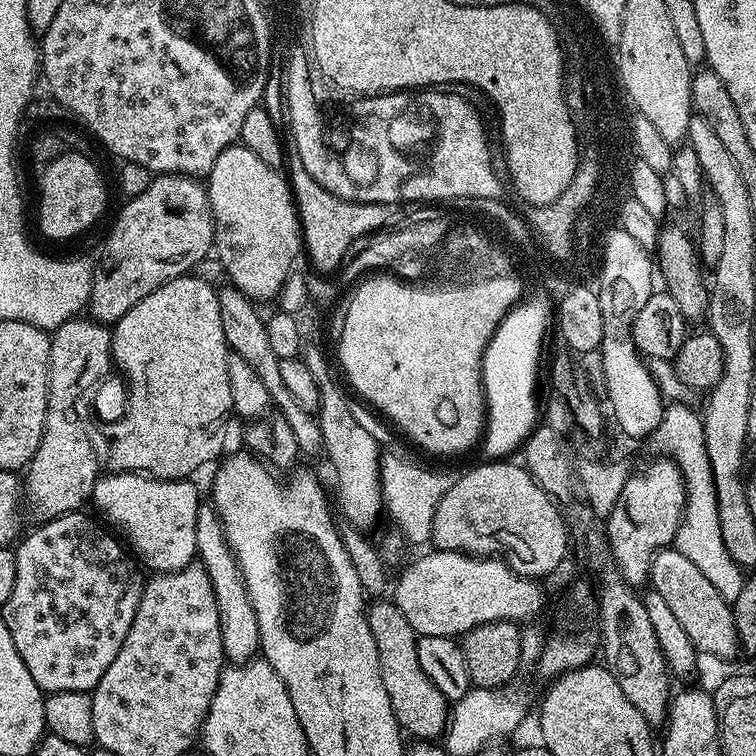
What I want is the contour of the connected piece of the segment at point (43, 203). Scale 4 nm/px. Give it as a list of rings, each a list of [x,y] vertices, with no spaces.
[[[65,150],[54,162],[43,165],[40,176],[40,232],[52,240],[80,236],[108,204],[108,192],[100,172],[84,156]]]

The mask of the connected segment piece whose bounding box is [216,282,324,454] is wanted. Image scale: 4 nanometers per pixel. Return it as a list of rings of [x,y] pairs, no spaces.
[[[230,282],[225,283],[224,289],[221,287],[217,291],[216,297],[222,318],[222,334],[226,334],[229,349],[238,358],[242,358],[242,362],[247,362],[254,370],[254,374],[258,374],[259,380],[266,386],[266,394],[270,394],[275,411],[280,412],[282,418],[286,418],[286,423],[290,425],[290,430],[294,430],[294,442],[298,442],[301,453],[316,451],[319,453],[324,442],[320,421],[313,413],[302,410],[302,406],[298,406],[298,402],[291,397],[290,390],[282,379],[281,360],[274,354],[266,335],[265,317],[260,316],[259,310],[256,309],[259,307],[247,296],[243,296]]]

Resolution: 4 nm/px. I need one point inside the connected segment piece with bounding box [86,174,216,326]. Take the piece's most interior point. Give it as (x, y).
(161, 234)

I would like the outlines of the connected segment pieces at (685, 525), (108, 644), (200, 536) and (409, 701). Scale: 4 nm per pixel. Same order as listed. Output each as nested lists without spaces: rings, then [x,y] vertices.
[[[672,402],[664,409],[664,436],[672,440],[676,465],[684,474],[684,517],[678,526],[674,547],[690,558],[702,574],[710,580],[726,601],[738,598],[746,579],[745,569],[730,556],[726,542],[722,540],[722,522],[718,520],[718,498],[714,490],[714,474],[710,470],[710,458],[706,454],[706,436],[701,413],[684,402]]]
[[[67,512],[65,516],[45,520],[14,548],[18,574],[14,577],[10,602],[2,606],[2,619],[22,662],[26,662],[26,670],[30,670],[30,678],[38,682],[45,694],[62,690],[91,693],[110,662],[114,662],[118,650],[122,650],[122,642],[126,642],[130,622],[134,622],[138,610],[142,579],[137,561],[107,527],[96,525],[86,513]]]
[[[201,503],[196,515],[194,538],[199,563],[204,565],[206,574],[210,578],[210,586],[214,586],[214,598],[218,602],[218,622],[222,634],[224,659],[229,665],[248,664],[260,652],[258,618],[254,614],[254,606],[248,597],[240,568],[236,565],[236,559],[228,545],[220,515],[216,513],[211,503]]]
[[[388,598],[373,599],[366,611],[370,634],[374,634],[374,646],[378,646],[382,686],[386,686],[394,718],[409,737],[416,736],[412,738],[419,738],[424,742],[443,737],[450,719],[450,702],[444,697],[442,690],[438,690],[438,686],[434,686],[434,682],[426,678],[426,670],[418,666],[418,637],[410,622],[406,622],[406,614],[402,614],[396,603]]]

